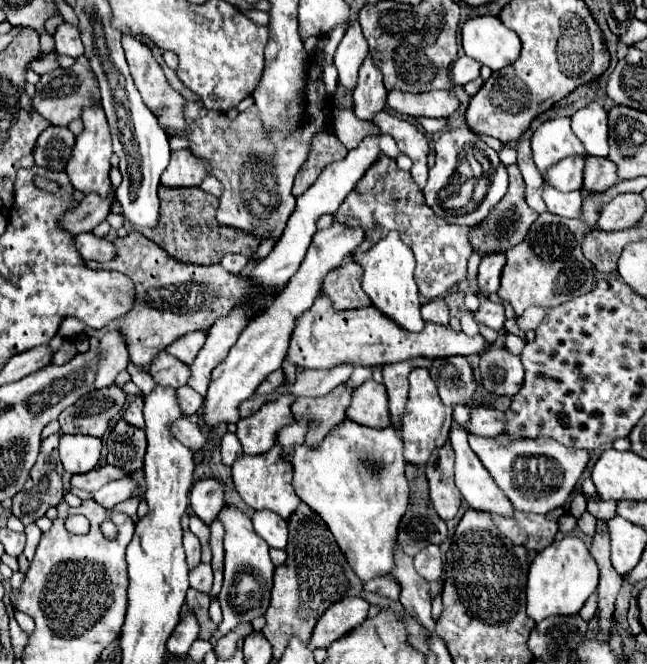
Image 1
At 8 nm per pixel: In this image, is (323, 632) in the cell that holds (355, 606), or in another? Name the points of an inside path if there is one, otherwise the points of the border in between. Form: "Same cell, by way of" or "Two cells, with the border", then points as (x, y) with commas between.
Same cell, by way of (337, 621)

